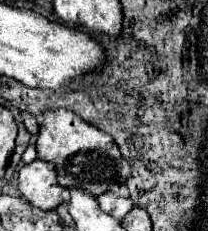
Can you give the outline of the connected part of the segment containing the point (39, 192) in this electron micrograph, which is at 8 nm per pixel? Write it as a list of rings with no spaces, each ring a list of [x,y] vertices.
[[[41,159],[23,165],[17,177],[19,195],[41,211],[55,211],[61,203],[61,191],[55,175],[55,167]]]

